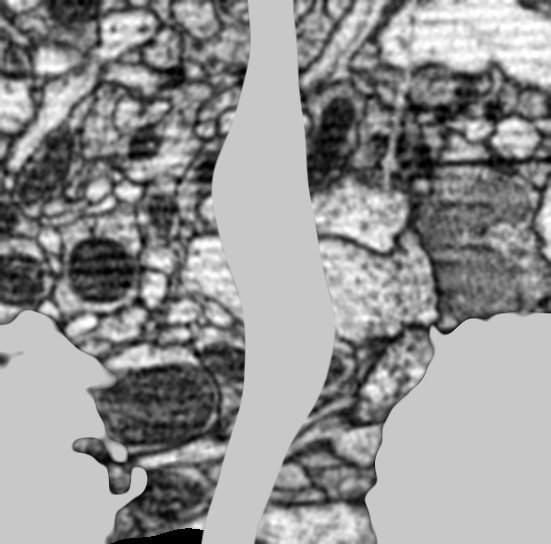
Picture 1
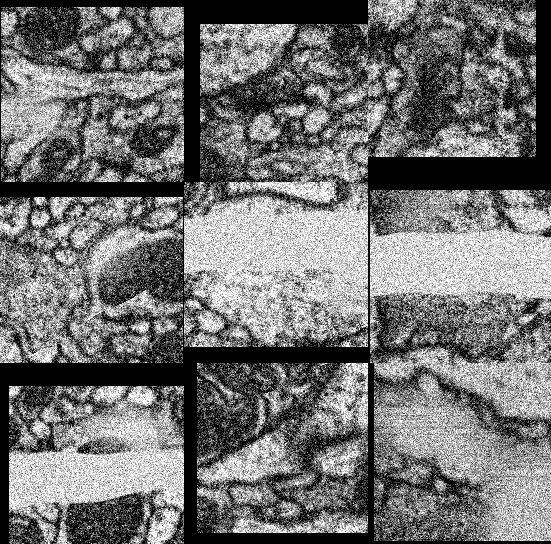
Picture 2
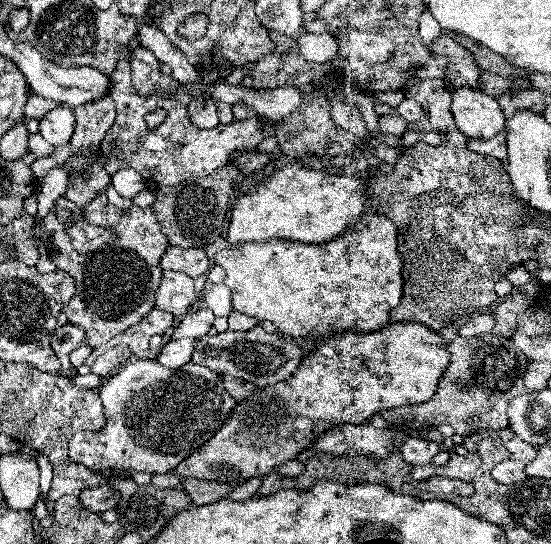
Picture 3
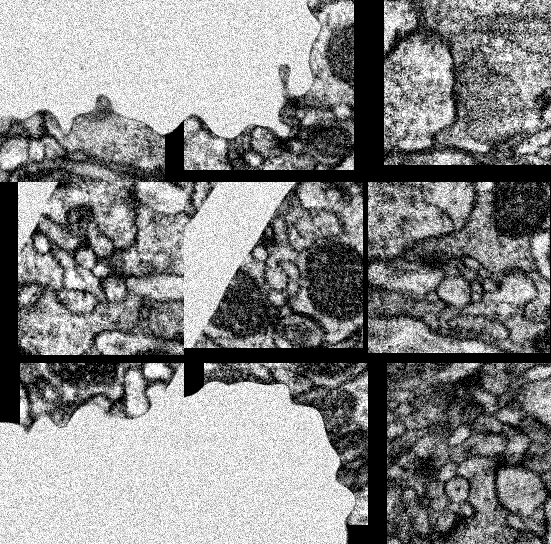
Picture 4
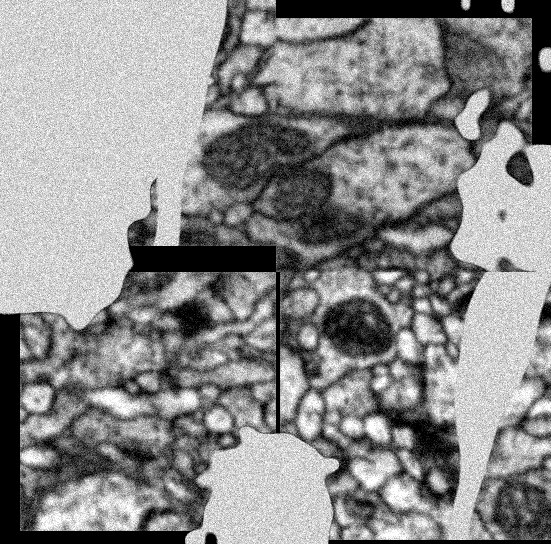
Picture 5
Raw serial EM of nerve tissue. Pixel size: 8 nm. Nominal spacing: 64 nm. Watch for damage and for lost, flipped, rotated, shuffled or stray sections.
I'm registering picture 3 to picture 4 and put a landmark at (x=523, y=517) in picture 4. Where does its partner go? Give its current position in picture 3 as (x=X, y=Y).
(x=483, y=141)

